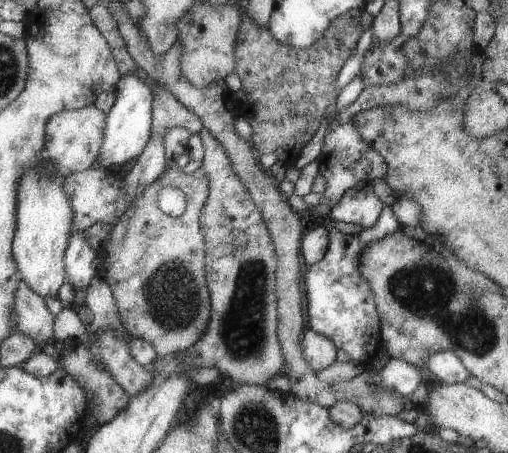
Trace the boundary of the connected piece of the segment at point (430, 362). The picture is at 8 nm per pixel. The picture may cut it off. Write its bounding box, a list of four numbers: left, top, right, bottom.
[425,351,469,383]

